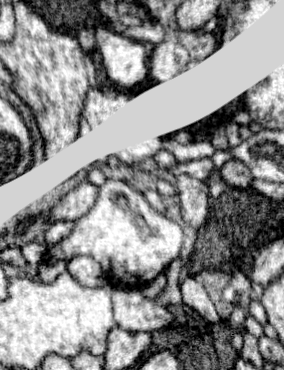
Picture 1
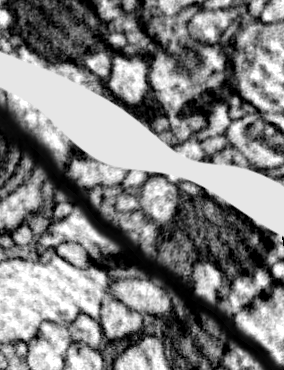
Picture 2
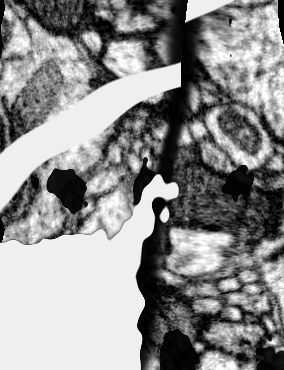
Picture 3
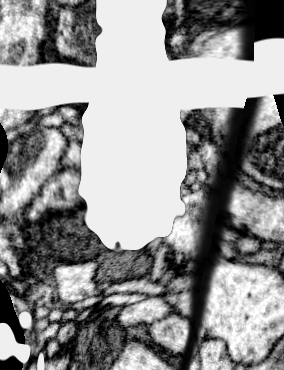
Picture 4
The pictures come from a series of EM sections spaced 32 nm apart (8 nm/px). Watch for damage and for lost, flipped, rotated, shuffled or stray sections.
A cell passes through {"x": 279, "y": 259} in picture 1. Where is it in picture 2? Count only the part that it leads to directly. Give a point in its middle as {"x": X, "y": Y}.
{"x": 243, "y": 292}

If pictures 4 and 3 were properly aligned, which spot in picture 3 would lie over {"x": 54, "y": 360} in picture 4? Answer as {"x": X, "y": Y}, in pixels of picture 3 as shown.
{"x": 228, "y": 325}

